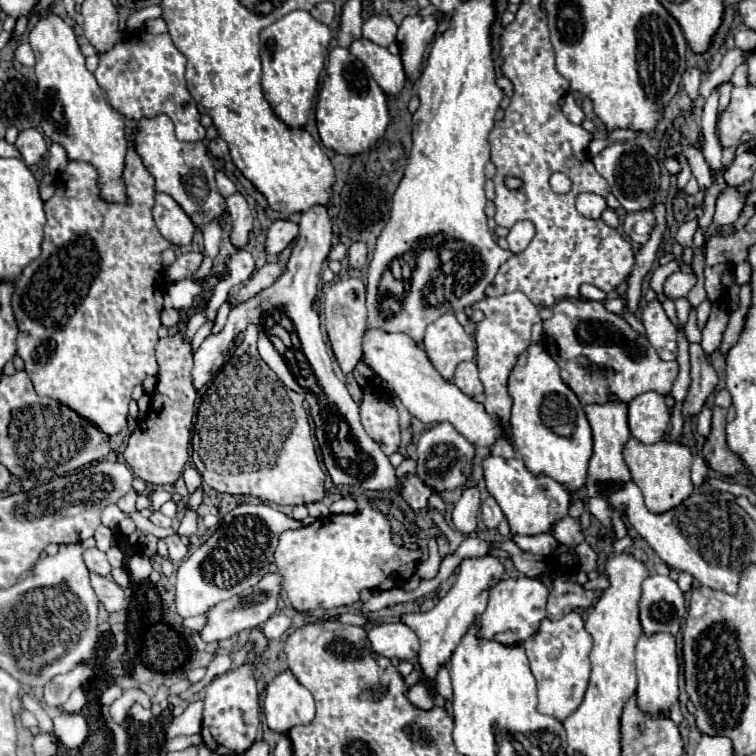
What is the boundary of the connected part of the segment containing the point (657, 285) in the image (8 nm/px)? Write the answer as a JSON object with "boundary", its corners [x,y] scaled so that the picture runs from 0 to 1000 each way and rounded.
{"boundary":[[[890,343],[884,349],[878,352],[872,352],[865,360],[860,369],[860,381],[864,382],[869,389],[877,386],[877,376],[880,373],[880,369],[896,360],[899,358],[898,356],[898,348],[896,343]]]}

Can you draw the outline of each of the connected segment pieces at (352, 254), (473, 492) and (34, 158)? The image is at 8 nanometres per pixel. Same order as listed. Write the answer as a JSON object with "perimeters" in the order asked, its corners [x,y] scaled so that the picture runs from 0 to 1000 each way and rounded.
{"perimeters":[[[[467,321],[462,327],[459,343],[462,343],[462,353],[464,356],[475,356],[478,358],[480,353],[485,353],[483,351],[483,345],[485,345],[485,327],[483,327],[483,321]]],[[[618,644],[610,660],[599,671],[599,694],[612,705],[623,708],[631,700],[631,679],[634,679],[634,647]]],[[[33,171],[25,176],[20,187],[22,200],[28,202],[28,210],[33,218],[46,218],[54,213],[54,208],[62,202],[62,187],[49,171]]]]}

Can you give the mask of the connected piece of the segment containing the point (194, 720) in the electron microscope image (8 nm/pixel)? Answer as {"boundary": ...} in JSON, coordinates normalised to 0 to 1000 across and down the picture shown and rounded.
{"boundary":[[[261,925],[247,933],[247,938],[231,948],[221,964],[221,978],[237,972],[258,972],[266,970],[266,951],[269,951],[269,927]]]}

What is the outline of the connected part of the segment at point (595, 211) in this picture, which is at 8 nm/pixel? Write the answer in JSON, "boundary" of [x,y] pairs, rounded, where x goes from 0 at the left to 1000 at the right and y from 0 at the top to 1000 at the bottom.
{"boundary":[[[769,255],[769,258],[763,258],[761,271],[763,271],[763,279],[771,287],[776,287],[776,290],[792,290],[795,282],[803,276],[800,263],[787,258],[787,255]]]}

